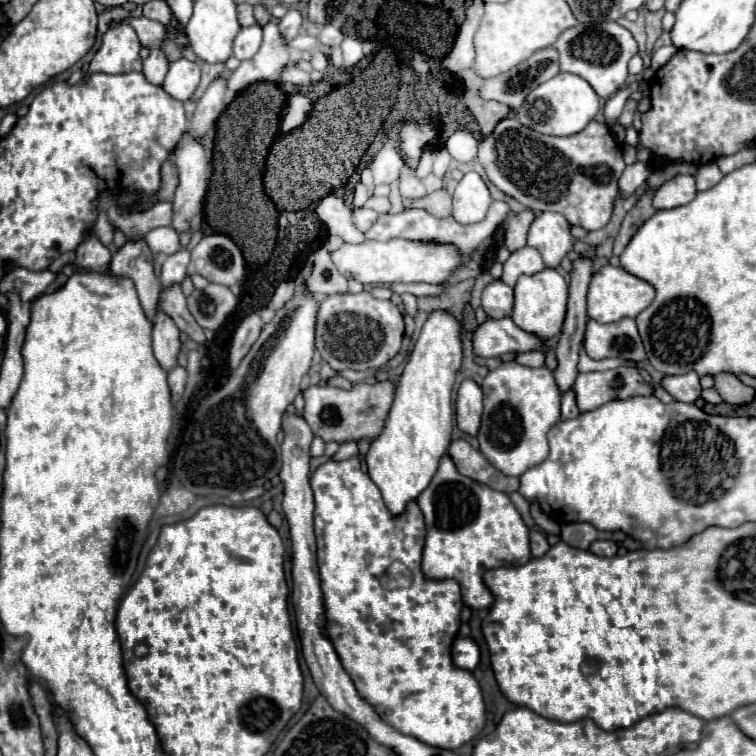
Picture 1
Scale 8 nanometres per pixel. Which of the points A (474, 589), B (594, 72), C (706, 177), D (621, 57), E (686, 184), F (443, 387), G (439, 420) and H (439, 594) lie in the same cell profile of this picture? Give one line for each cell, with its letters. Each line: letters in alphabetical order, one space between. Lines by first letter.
A
B D
C
E
F G
H

